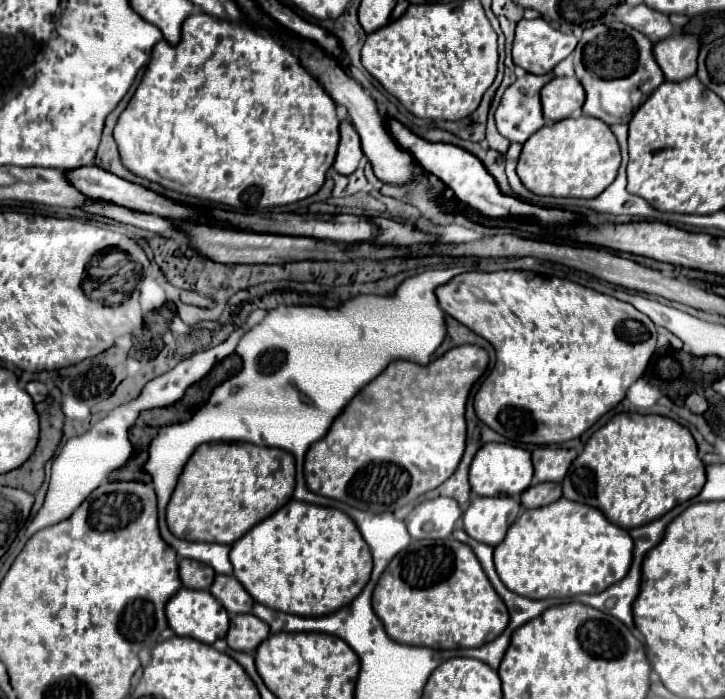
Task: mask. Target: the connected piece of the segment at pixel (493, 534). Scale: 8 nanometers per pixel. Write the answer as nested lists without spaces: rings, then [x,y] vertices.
[[[478,496],[462,516],[464,530],[468,536],[480,540],[482,544],[498,546],[504,540],[508,528],[518,518],[518,512],[520,502],[512,496]]]

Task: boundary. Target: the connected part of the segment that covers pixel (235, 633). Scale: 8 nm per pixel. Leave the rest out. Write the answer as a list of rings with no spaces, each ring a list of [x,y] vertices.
[[[240,614],[230,618],[226,642],[236,652],[254,652],[270,636],[268,624],[260,622],[254,614]]]

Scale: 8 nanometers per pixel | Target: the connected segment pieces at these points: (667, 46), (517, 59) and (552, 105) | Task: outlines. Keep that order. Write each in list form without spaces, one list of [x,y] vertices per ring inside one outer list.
[[[676,30],[670,38],[656,42],[652,48],[656,62],[664,72],[664,78],[670,82],[680,82],[696,74],[698,50],[698,38],[692,34],[684,34],[680,30]]]
[[[520,20],[512,46],[512,60],[530,74],[548,74],[574,48],[576,36],[554,30],[546,20]]]
[[[552,78],[542,88],[542,110],[546,120],[564,120],[584,104],[584,88],[576,78]]]

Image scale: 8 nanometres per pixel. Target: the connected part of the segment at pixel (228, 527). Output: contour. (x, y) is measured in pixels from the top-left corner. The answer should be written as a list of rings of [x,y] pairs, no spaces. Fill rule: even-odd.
[[[244,442],[200,446],[184,466],[166,510],[172,534],[182,540],[234,544],[252,526],[292,500],[294,456],[286,450]]]

